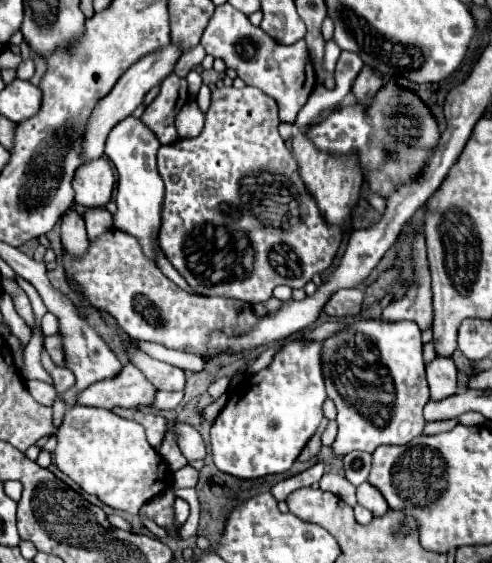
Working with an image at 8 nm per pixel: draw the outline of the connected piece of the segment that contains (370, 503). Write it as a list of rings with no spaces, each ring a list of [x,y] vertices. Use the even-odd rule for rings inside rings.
[[[362,483],[358,485],[358,491],[356,491],[356,497],[358,497],[358,503],[364,505],[366,509],[372,511],[374,517],[382,517],[390,507],[386,503],[386,499],[382,497],[382,493],[370,485],[370,483]]]

